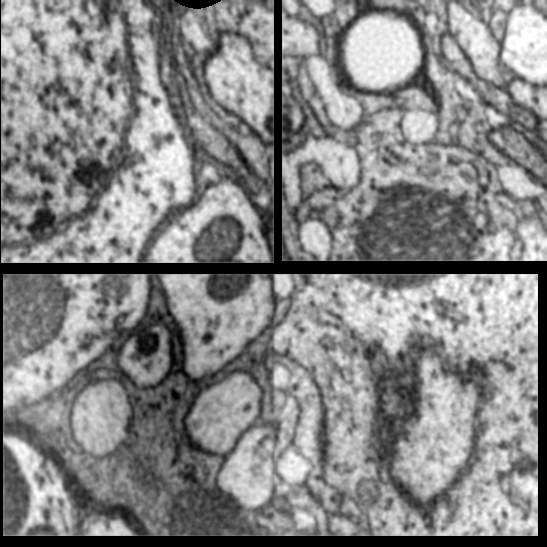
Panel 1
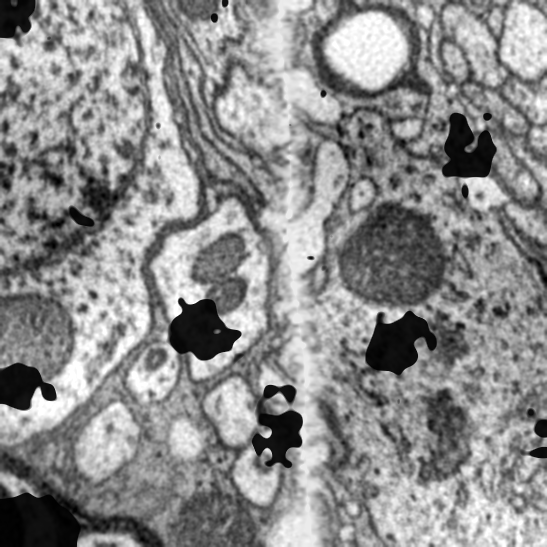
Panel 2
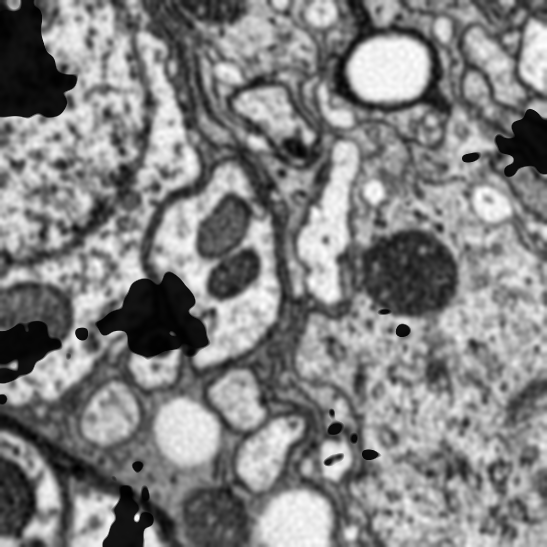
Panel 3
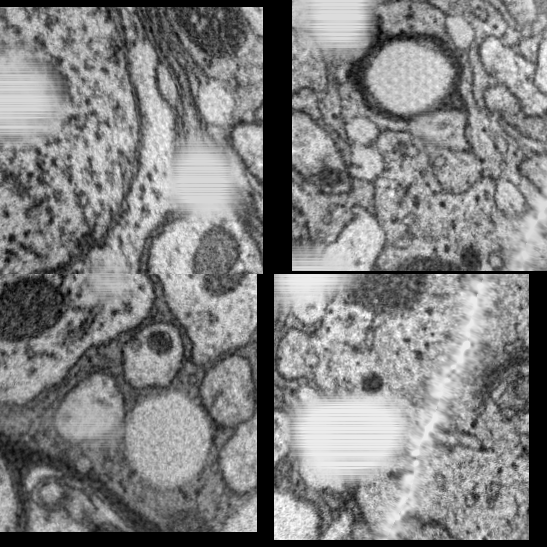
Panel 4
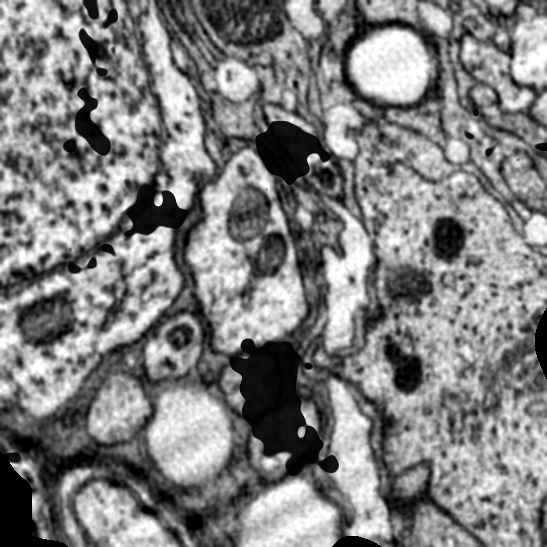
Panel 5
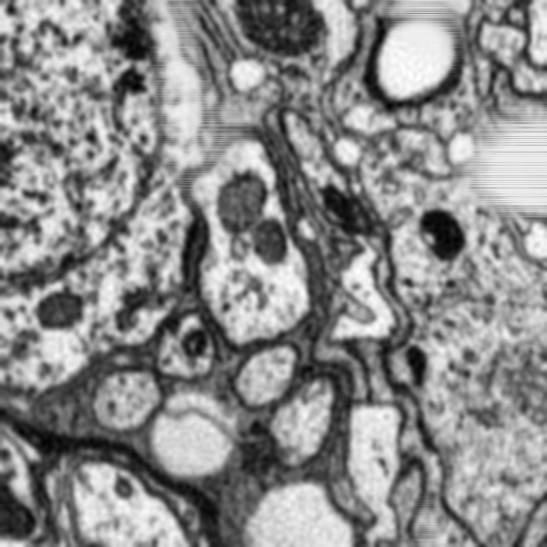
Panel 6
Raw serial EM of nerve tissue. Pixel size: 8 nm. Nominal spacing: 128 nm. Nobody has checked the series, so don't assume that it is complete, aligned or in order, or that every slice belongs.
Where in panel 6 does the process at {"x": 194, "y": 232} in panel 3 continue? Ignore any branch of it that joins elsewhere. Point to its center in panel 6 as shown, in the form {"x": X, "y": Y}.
{"x": 258, "y": 299}

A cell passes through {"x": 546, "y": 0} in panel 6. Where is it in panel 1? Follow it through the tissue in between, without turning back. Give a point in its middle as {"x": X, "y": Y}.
{"x": 530, "y": 46}

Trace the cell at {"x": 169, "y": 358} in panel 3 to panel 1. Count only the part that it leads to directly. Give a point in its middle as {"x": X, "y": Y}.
{"x": 148, "y": 357}

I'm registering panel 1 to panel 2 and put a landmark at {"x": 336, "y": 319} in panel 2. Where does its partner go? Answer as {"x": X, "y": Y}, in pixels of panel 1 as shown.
{"x": 350, "y": 310}

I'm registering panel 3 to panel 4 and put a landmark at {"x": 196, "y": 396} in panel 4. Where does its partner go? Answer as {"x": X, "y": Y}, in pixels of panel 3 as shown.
{"x": 208, "y": 394}

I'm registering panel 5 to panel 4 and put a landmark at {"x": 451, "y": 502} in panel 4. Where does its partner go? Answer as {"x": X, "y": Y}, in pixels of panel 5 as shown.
{"x": 473, "y": 520}

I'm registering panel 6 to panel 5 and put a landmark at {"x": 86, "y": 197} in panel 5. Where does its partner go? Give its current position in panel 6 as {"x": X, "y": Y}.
{"x": 84, "y": 198}

